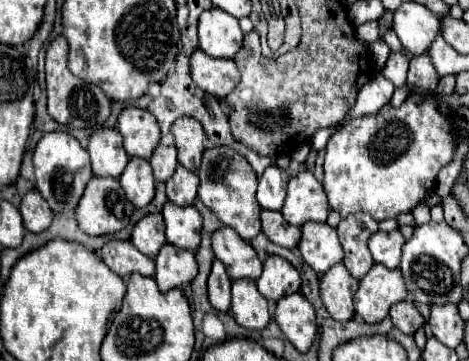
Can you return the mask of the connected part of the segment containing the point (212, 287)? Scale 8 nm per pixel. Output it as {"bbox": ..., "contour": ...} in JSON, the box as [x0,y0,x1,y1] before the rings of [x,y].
{"bbox":[209,260,231,312],"contour":[[[213,260],[213,268],[209,274],[209,302],[215,310],[227,312],[231,306],[231,278],[225,272],[223,262]]]}

